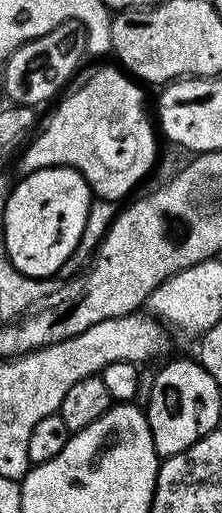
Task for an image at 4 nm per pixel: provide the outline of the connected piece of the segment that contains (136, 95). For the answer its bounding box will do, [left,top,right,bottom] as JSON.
[19,65,158,200]

